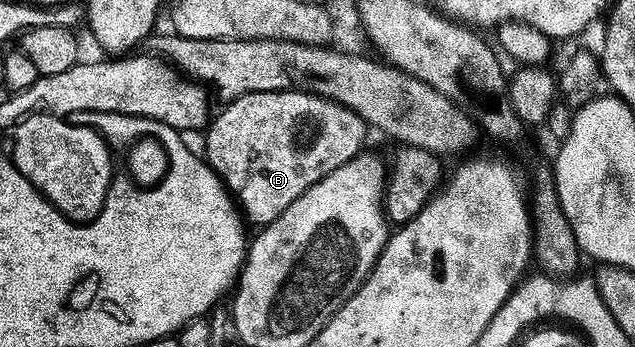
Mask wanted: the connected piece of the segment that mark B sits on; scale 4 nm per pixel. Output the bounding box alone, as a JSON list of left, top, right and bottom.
[203,91,367,229]

